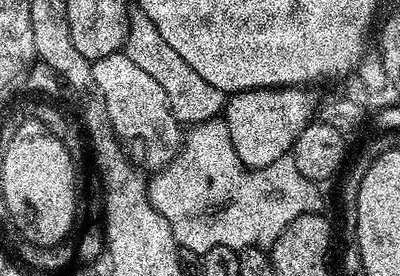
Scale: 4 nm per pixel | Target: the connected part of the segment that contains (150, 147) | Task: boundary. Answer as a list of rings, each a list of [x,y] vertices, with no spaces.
[[[124,50],[106,54],[106,58],[92,61],[92,73],[96,83],[96,92],[106,106],[108,121],[121,141],[140,140],[149,169],[158,170],[156,154],[156,130],[154,124],[164,118],[164,104],[167,102],[166,91],[158,86],[144,70],[132,62]]]

